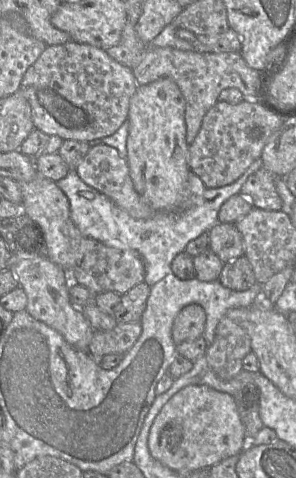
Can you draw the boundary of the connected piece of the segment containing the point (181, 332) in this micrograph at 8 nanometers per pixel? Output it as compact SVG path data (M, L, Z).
M188 304L183 307L173 322L172 336L174 343L177 345L203 336L206 320L207 315L201 305Z

